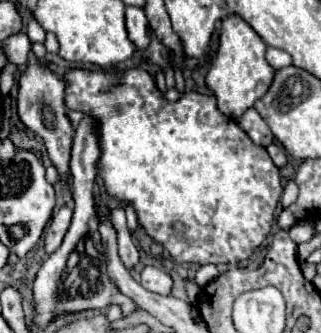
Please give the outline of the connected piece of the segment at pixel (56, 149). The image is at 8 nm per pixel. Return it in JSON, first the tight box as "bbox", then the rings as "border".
{"bbox":[17,56,73,182],"border":[[[29,56],[29,68],[27,72],[19,78],[19,98],[17,98],[17,108],[19,108],[19,118],[21,122],[31,128],[35,134],[39,134],[47,146],[47,154],[51,162],[55,164],[59,178],[63,182],[69,182],[71,178],[71,144],[73,144],[73,126],[67,118],[67,104],[65,104],[65,92],[67,92],[67,82],[53,72],[49,72],[45,66],[41,66],[35,56]]]}

